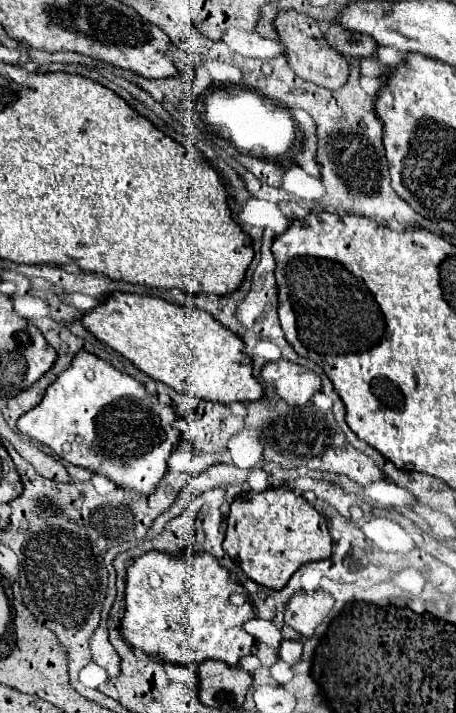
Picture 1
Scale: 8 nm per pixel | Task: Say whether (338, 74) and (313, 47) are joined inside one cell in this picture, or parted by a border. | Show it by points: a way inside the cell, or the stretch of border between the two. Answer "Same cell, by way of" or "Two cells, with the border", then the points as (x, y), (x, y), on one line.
Same cell, by way of (329, 62), (321, 60)

